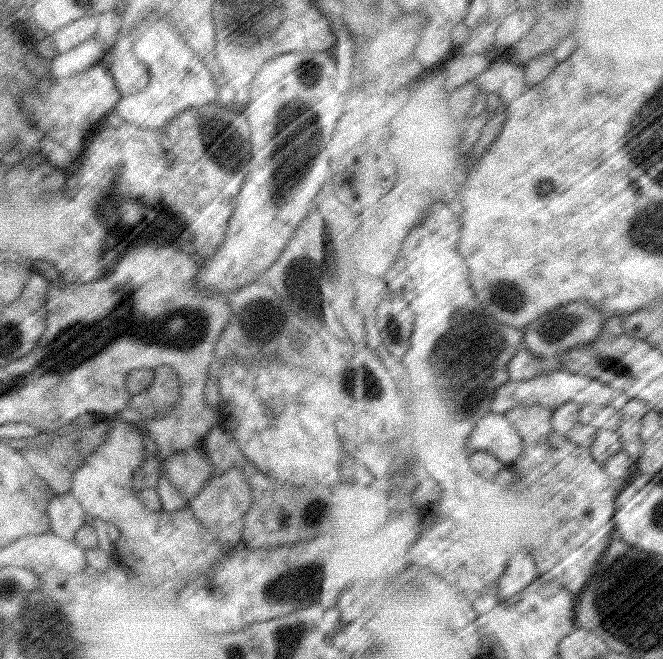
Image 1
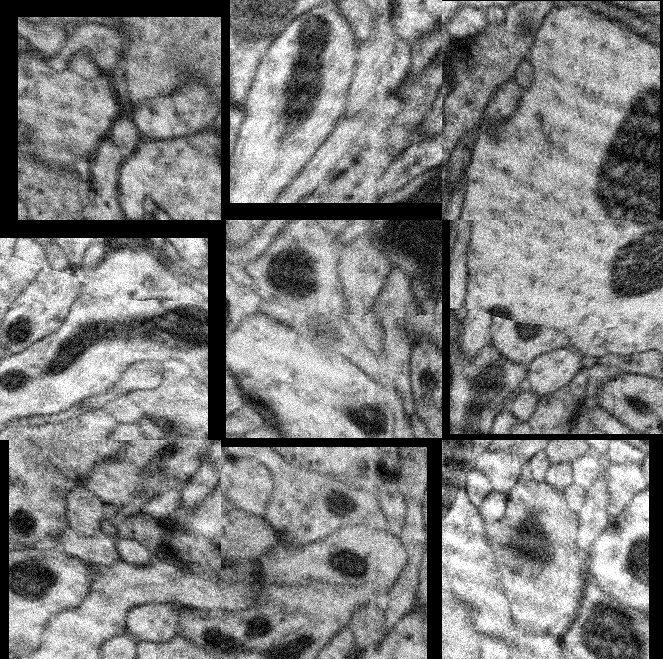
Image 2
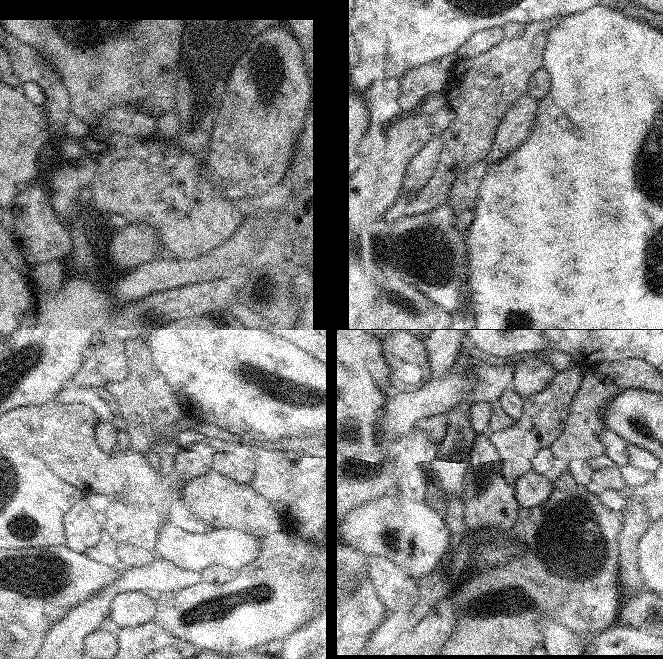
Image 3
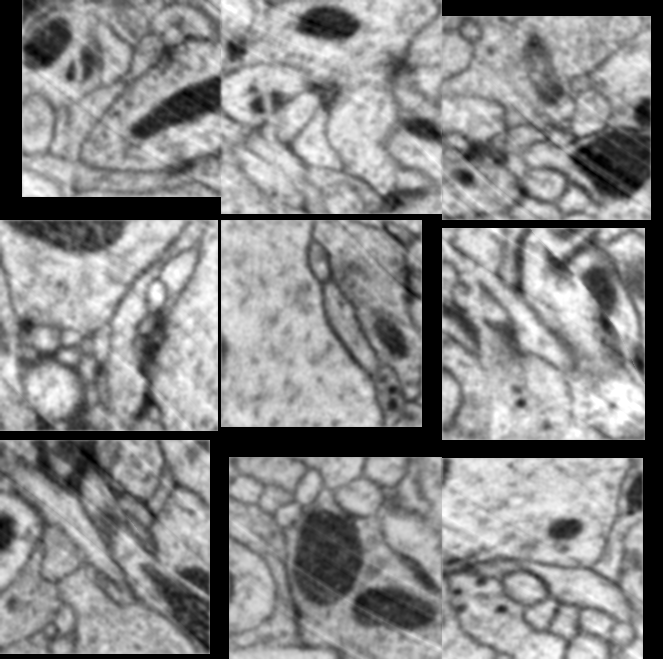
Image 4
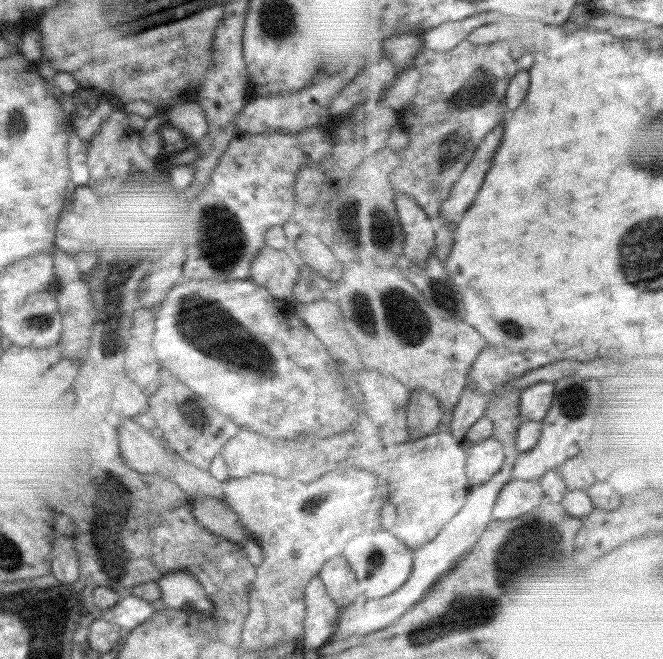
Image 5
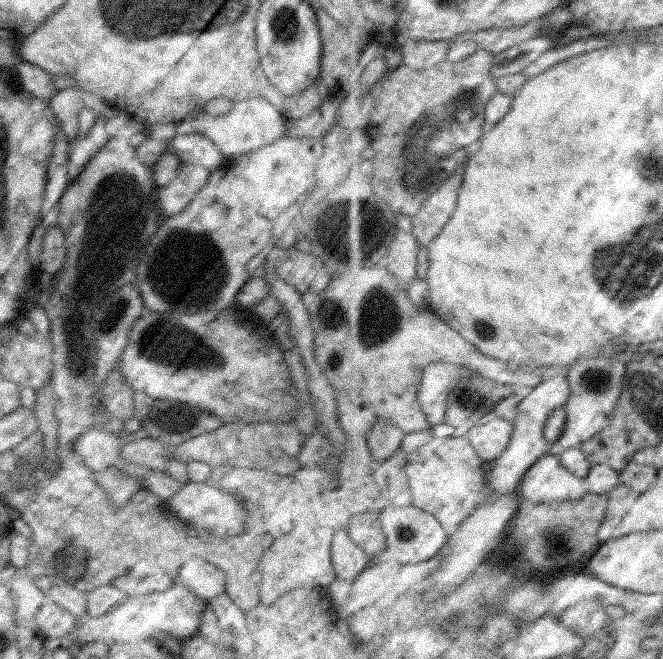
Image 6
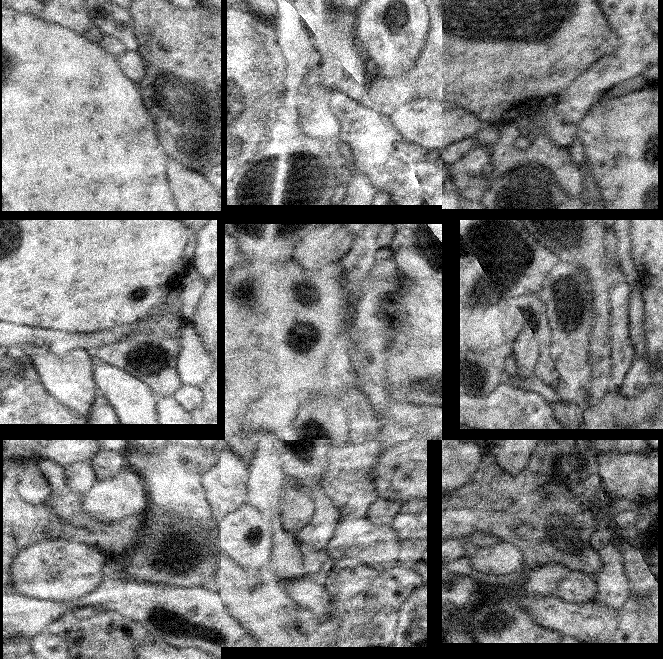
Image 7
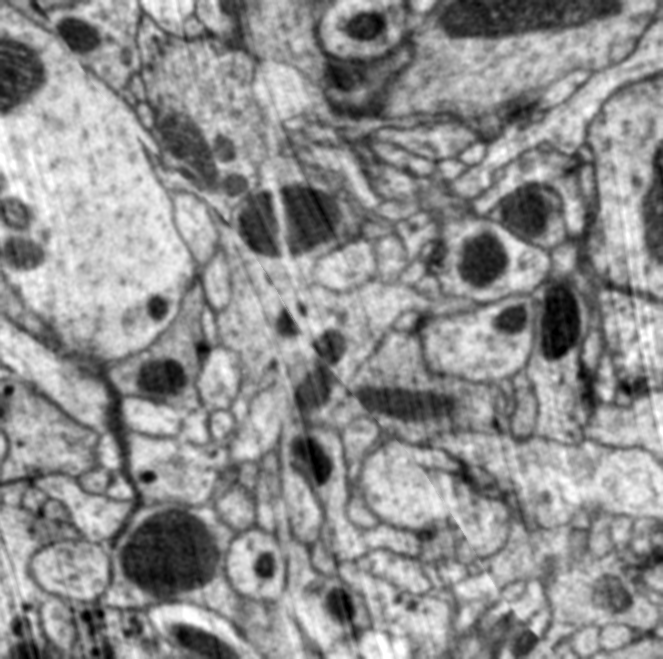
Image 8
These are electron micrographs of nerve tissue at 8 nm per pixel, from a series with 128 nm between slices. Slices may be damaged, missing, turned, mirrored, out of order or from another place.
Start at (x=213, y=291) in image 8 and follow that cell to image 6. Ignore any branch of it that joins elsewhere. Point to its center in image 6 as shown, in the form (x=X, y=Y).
(x=404, y=259)

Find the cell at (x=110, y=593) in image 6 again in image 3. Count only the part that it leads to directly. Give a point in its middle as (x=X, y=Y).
(x=16, y=592)

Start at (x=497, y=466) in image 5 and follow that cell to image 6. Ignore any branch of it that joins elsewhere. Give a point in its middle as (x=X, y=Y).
(x=491, y=439)

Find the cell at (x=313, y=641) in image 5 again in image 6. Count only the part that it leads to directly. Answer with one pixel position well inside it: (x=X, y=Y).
(x=349, y=562)

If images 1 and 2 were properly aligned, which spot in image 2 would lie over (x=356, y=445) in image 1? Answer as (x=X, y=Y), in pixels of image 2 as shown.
(x=370, y=490)

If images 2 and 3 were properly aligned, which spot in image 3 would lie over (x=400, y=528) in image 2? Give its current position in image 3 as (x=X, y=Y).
(x=437, y=500)

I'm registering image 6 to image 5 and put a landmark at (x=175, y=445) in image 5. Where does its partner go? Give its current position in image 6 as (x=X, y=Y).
(x=151, y=451)

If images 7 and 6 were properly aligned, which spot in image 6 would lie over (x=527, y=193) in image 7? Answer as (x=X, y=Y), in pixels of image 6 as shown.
(x=123, y=209)

